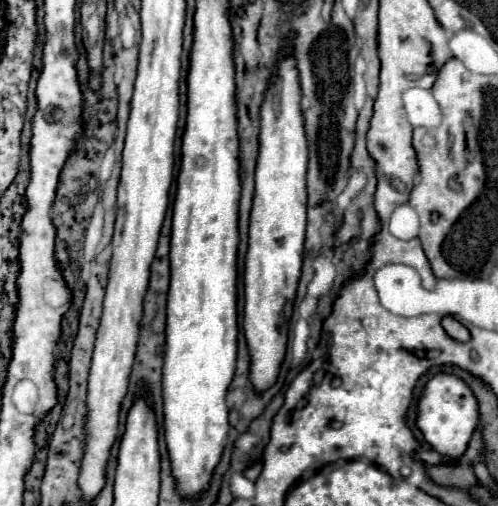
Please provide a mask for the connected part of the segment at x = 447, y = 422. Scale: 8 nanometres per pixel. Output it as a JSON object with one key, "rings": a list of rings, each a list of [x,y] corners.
{"rings":[[[439,373],[435,375],[423,391],[423,397],[419,399],[419,417],[417,417],[417,427],[421,429],[425,441],[439,453],[451,457],[451,459],[459,459],[465,449],[467,443],[475,431],[479,423],[479,411],[477,411],[477,399],[473,397],[471,389],[465,385],[465,381],[461,381],[455,375],[445,375]]]}

